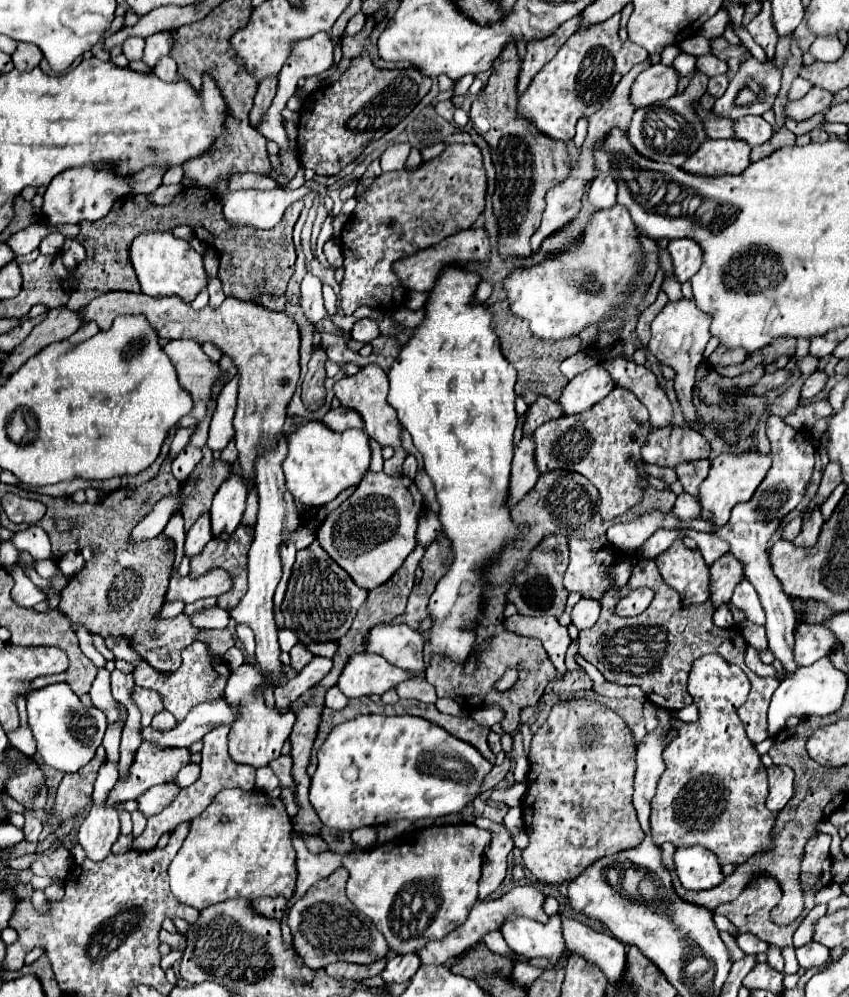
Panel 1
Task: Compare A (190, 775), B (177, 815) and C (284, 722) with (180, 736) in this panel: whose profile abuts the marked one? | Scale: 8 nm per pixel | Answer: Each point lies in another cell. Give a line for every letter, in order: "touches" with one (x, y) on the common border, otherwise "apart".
A: apart
B: touches (215, 728)
C: touches (233, 708)

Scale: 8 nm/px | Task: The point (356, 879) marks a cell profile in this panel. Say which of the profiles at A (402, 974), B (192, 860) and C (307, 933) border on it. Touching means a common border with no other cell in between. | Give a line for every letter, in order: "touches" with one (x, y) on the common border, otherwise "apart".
A: touches (403, 953)
B: touches (294, 862)
C: touches (351, 902)

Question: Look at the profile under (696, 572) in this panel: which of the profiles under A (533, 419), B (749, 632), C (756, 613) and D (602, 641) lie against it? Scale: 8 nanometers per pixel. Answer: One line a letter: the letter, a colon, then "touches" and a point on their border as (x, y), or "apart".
A: apart
B: apart
C: apart
D: touches (674, 588)

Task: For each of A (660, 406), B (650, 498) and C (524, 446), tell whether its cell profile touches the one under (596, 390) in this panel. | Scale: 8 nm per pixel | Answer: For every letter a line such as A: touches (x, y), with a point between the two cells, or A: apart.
A: touches (609, 372)
B: apart
C: apart

